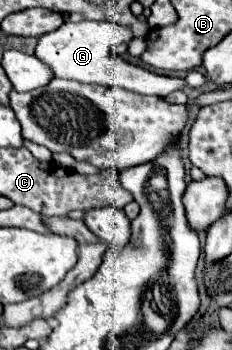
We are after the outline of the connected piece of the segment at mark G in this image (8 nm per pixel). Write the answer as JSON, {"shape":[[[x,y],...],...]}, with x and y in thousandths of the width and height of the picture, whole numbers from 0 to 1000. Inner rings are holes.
{"shape":[[[397,57],[276,63],[250,86],[224,86],[164,109],[147,160],[172,166],[224,200],[233,223],[284,223],[284,229],[328,229],[362,240],[509,246],[509,251],[595,263],[595,269],[681,269],[698,280],[750,257],[810,257],[810,240],[793,223],[690,217],[629,194],[560,183],[543,171],[509,171],[483,154],[483,137],[526,120],[552,126],[560,114],[569,114],[569,91],[483,63],[397,63]]]}

